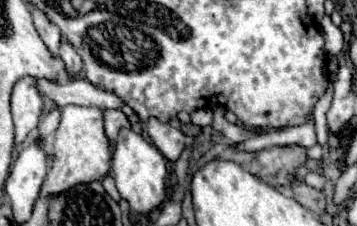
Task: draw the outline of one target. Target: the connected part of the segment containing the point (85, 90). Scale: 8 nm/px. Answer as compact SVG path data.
M78 77L76 81L70 81L66 85L54 85L48 79L38 81L38 89L54 99L60 107L64 105L86 105L86 107L98 107L98 109L122 109L126 103L118 95L104 91L100 87L94 87L88 79Z

